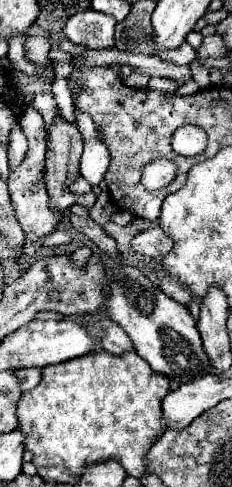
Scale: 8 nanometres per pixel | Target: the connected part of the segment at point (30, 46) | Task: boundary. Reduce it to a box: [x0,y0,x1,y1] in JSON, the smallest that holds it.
[26,37,50,65]

